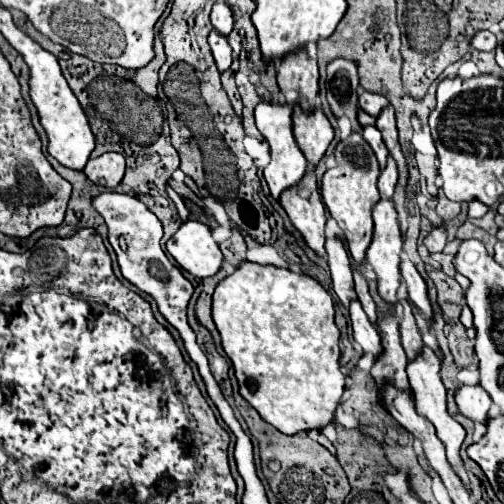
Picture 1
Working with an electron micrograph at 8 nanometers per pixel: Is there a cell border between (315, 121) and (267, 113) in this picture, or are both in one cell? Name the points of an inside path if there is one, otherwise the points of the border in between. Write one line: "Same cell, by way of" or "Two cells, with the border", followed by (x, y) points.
Two cells, with the border (291, 104), (293, 135), (296, 144), (298, 145), (298, 148), (300, 148), (302, 154), (304, 154), (305, 159), (307, 160), (307, 164)

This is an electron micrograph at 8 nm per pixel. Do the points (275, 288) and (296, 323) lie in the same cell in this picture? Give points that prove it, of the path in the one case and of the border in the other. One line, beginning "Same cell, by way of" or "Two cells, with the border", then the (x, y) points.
Same cell, by way of (298, 308)

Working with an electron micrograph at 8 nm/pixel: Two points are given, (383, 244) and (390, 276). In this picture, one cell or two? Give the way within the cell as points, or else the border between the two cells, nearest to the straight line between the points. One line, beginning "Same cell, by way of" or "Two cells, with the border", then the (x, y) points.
Same cell, by way of (390, 260)

